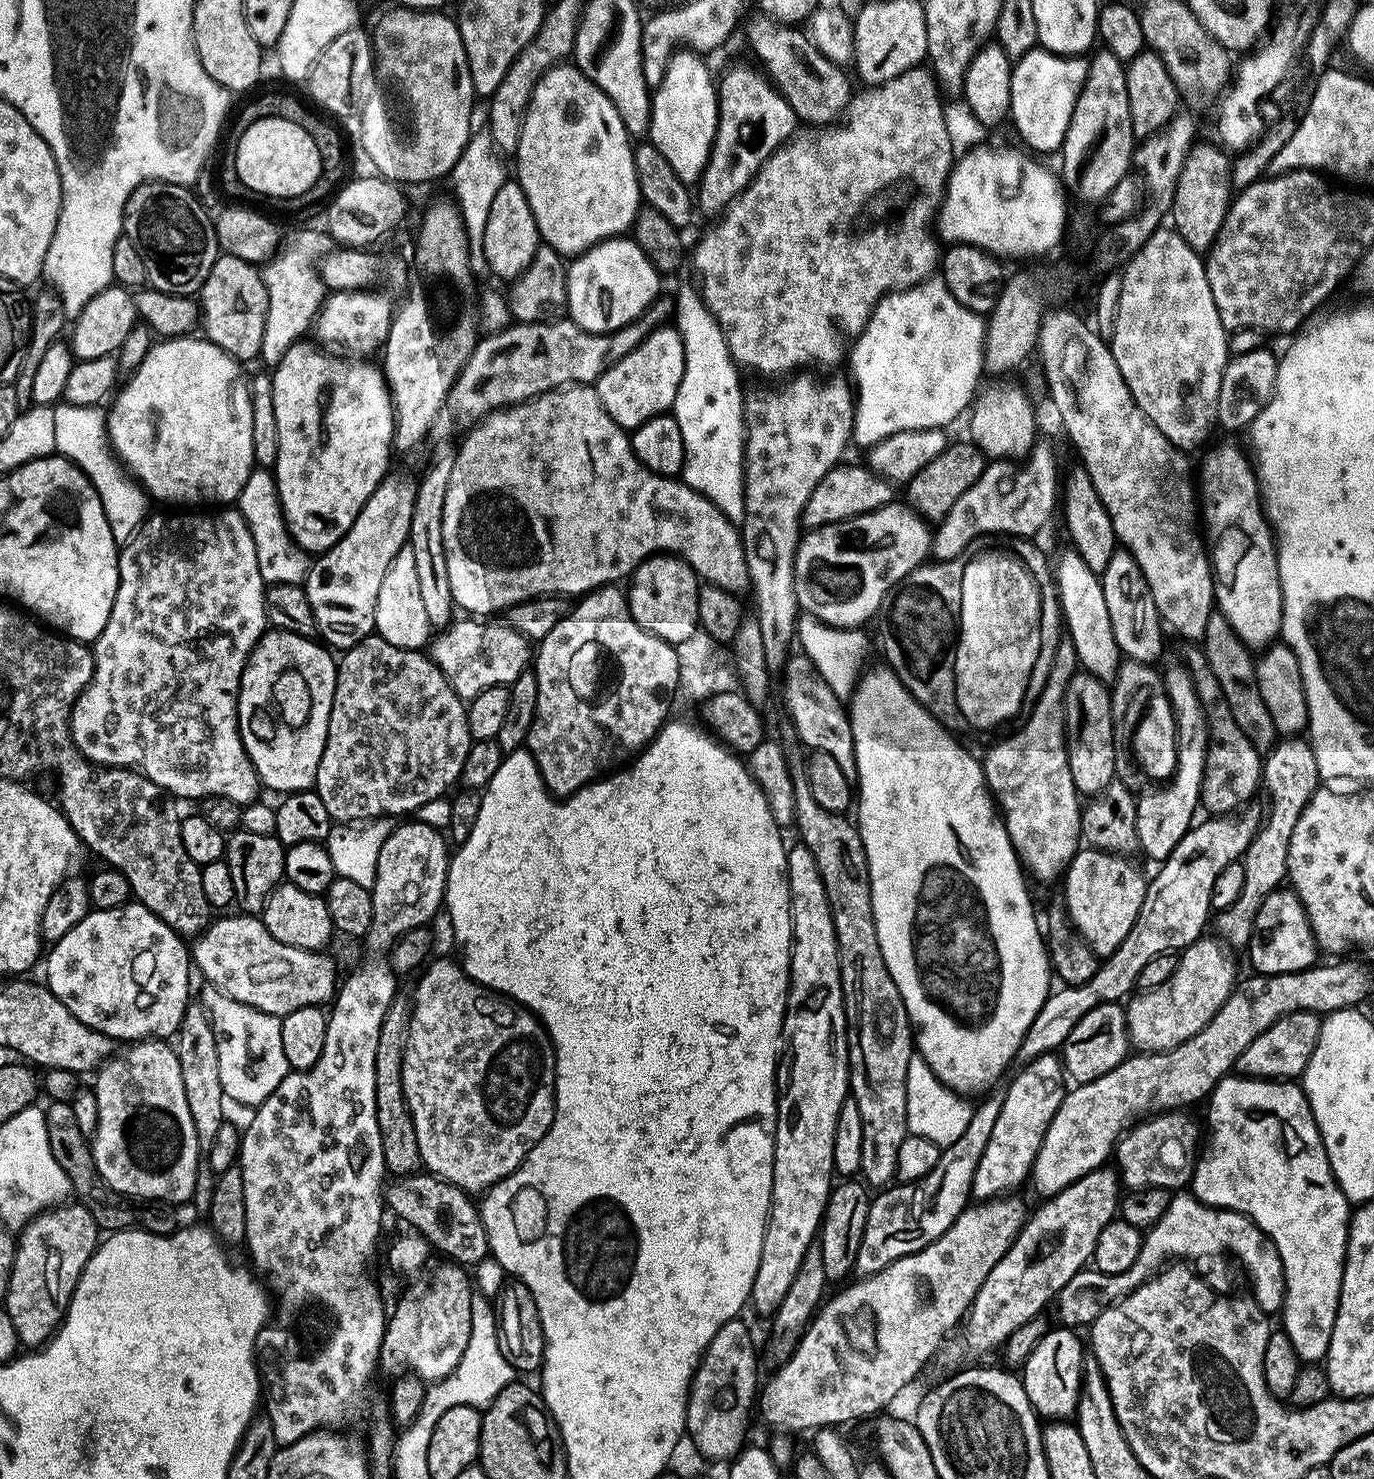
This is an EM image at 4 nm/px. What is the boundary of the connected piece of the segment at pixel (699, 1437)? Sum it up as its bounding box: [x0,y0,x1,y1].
[686,1318,758,1462]

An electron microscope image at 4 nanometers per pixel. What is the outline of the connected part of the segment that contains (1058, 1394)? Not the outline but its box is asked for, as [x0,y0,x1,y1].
[1022,1326,1086,1422]

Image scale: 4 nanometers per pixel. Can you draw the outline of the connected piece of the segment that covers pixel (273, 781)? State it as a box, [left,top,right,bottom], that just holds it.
[236,630,337,792]

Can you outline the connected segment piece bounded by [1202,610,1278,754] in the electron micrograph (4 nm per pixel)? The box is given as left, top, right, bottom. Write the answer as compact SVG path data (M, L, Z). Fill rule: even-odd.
M1214 610L1206 622L1206 630L1202 641L1204 657L1210 662L1210 670L1214 670L1214 678L1218 678L1222 686L1222 694L1226 694L1226 703L1230 706L1230 714L1234 714L1234 722L1242 729L1242 734L1250 738L1250 746L1261 754L1267 754L1278 742L1278 733L1274 721L1270 719L1270 710L1266 710L1266 702L1262 702L1262 693L1258 691L1256 677L1256 660L1253 649L1247 648L1234 634L1234 626L1226 622L1219 610Z

